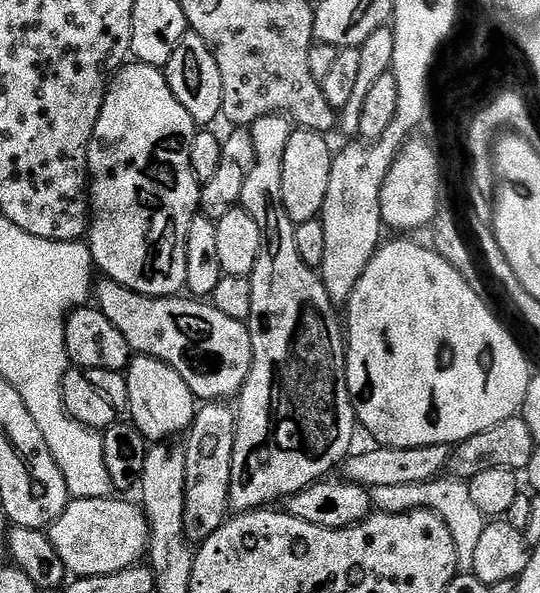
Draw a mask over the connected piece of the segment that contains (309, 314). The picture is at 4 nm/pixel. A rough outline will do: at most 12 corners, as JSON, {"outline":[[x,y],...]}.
{"outline":[[293,124],[250,127],[252,366],[229,506],[262,509],[353,452],[337,302],[282,203]]}

